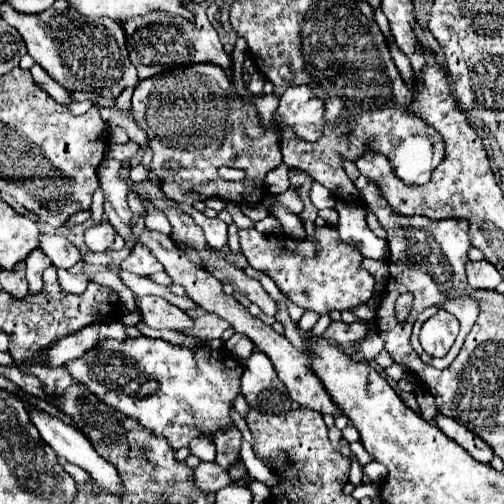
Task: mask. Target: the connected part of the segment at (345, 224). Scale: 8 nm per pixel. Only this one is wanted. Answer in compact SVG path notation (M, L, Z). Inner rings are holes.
M337 202L337 212L339 212L339 224L337 232L339 238L363 254L363 258L387 262L389 260L389 246L387 240L377 238L365 222L365 208L363 206L351 206L345 202Z

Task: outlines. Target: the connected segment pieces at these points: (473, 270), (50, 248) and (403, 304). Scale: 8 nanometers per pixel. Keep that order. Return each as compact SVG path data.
M479 260L479 262L469 262L467 264L467 280L469 280L471 288L475 288L475 290L479 290L479 288L495 290L497 284L503 278L501 278L501 274L497 272L497 268L491 262Z
M39 236L39 250L49 256L49 260L53 262L53 266L57 268L73 268L79 260L81 254L79 250L63 236Z
M401 294L399 300L397 300L397 322L405 322L409 312L411 312L411 306L413 306L413 294Z

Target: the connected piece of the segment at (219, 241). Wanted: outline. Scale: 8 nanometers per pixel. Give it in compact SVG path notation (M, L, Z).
M187 208L187 212L193 216L193 220L197 222L197 226L203 230L205 240L207 240L207 244L211 248L221 250L223 246L227 246L229 234L227 234L227 224L225 222L221 222L219 218L205 218L201 212L197 212L193 208Z

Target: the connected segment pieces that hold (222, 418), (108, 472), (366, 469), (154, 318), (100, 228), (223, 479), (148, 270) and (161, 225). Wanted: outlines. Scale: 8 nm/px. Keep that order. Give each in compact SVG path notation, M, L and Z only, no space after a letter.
M125 336L123 340L101 338L95 344L95 348L85 352L85 356L77 360L69 360L65 368L75 382L87 386L101 402L137 420L153 436L167 438L173 450L187 446L197 436L213 438L217 432L235 428L235 422L231 420L231 408L237 394L241 392L239 378L243 374L243 366L239 360L233 360L233 356L229 356L227 352L217 352L207 346L187 348L171 344L161 338L147 338L147 336L137 336L137 338Z
M31 408L31 410L29 410L29 418L31 418L31 422L35 424L35 428L39 430L41 438L43 438L55 452L59 452L59 456L63 456L69 464L75 464L75 466L83 468L105 492L109 492L109 494L113 494L113 496L123 496L125 486L123 486L123 480L121 480L117 468L115 468L113 464L109 464L103 456L99 456L99 454L95 452L95 448L89 444L89 440L87 440L81 432L77 432L75 428L63 424L61 420L53 418L53 416L49 416L47 412L41 412L41 410L33 410L33 408Z
M369 462L367 466L363 466L363 474L367 474L375 484L381 484L381 480L385 478L385 472L387 468L379 462Z
M143 296L137 300L137 306L141 308L143 322L151 328L169 328L185 334L195 324L187 312L159 296Z
M101 222L101 224L91 226L85 232L85 244L93 252L105 252L113 244L115 236L117 236L115 228L109 222Z
M201 462L195 470L193 470L193 484L199 492L207 494L207 492L217 492L219 488L223 488L225 484L229 484L231 478L229 474L217 464L217 462Z
M141 242L135 244L133 252L129 254L127 260L121 262L121 270L127 270L127 272L133 272L133 274L139 274L139 276L149 276L157 270L163 270L161 262L149 252L147 246L143 246Z
M150 199L144 200L145 203L145 222L149 229L170 235L172 231L171 224L166 215L156 208Z

